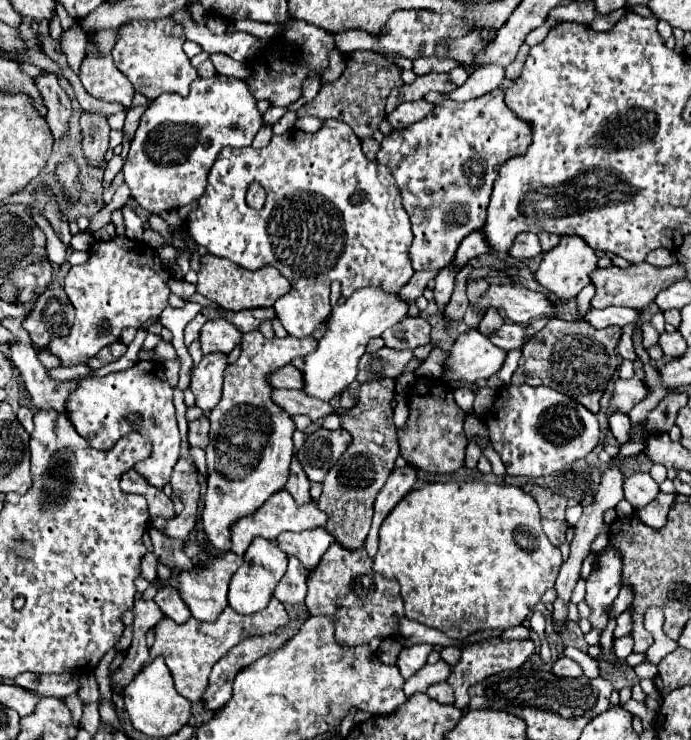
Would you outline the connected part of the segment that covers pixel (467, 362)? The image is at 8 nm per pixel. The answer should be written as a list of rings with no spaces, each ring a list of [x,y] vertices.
[[[471,328],[455,340],[443,364],[443,380],[457,388],[459,382],[475,384],[481,378],[497,374],[505,362],[507,352],[493,346],[479,330]]]

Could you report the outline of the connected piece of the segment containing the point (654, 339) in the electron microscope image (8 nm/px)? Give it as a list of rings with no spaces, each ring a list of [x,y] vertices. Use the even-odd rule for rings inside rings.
[[[647,322],[647,324],[643,324],[643,348],[647,350],[647,348],[651,348],[653,344],[657,344],[659,342],[659,334],[657,334],[657,330]]]

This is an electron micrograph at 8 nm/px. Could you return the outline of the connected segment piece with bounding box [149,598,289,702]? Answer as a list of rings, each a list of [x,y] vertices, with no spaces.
[[[271,598],[267,608],[249,616],[241,616],[231,606],[227,606],[215,622],[201,622],[197,618],[189,618],[185,624],[175,624],[171,618],[163,618],[155,626],[155,644],[149,652],[151,652],[151,660],[157,656],[165,658],[167,668],[173,674],[177,692],[191,702],[199,702],[207,690],[213,664],[219,662],[235,644],[251,636],[273,634],[279,628],[285,628],[287,624],[289,624],[289,614],[277,598]]]

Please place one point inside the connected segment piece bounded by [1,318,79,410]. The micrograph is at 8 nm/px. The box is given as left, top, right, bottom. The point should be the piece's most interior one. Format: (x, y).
(46, 393)

